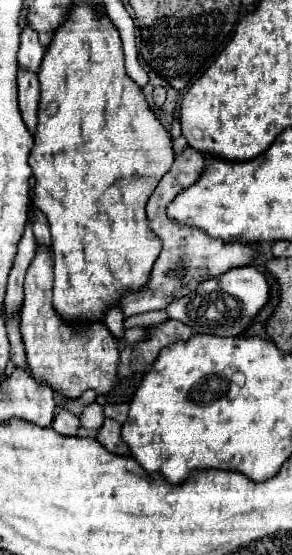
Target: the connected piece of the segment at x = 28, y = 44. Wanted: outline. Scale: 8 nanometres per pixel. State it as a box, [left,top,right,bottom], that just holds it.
[19,26,43,72]

